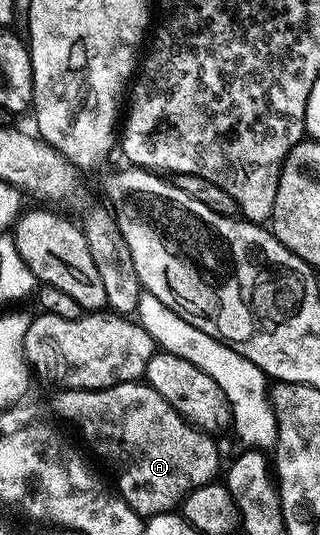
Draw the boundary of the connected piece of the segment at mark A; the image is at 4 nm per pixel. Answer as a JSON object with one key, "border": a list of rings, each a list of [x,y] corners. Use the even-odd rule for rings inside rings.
{"border":[[[137,381],[134,383],[119,383],[113,387],[103,387],[97,391],[86,391],[83,389],[64,389],[59,392],[60,396],[56,399],[55,414],[61,420],[69,419],[78,430],[84,434],[84,439],[105,459],[106,462],[112,466],[112,471],[116,474],[116,483],[114,482],[115,490],[126,501],[126,505],[130,505],[130,509],[134,509],[134,513],[138,513],[141,517],[151,517],[153,515],[166,515],[175,512],[177,508],[183,504],[184,498],[189,491],[198,489],[202,485],[213,482],[217,478],[216,470],[220,467],[220,451],[216,448],[216,443],[211,434],[207,431],[200,430],[199,427],[188,422],[187,419],[182,418],[173,407],[166,402],[161,395],[148,386],[147,382]]]}

